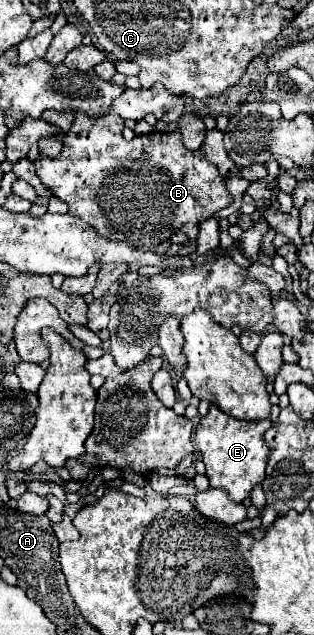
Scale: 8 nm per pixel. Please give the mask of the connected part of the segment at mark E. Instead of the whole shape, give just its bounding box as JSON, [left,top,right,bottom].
[194,405,272,503]

